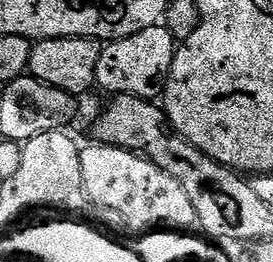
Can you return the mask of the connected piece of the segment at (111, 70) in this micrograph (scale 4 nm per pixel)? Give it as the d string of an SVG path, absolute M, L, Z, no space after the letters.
M163 25L143 29L131 37L106 42L99 57L96 86L110 91L110 96L113 97L130 95L150 101L156 100L164 96L165 84L169 82L178 46L178 40L174 39L173 34Z

